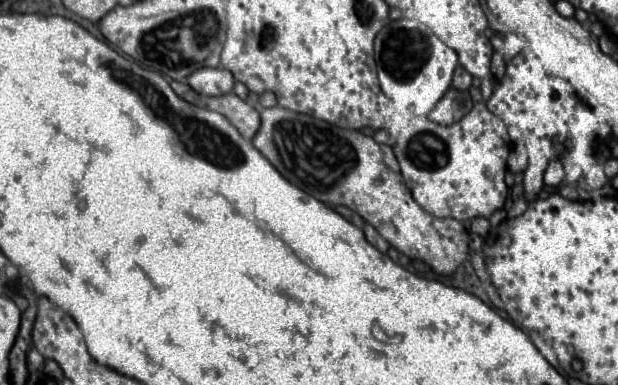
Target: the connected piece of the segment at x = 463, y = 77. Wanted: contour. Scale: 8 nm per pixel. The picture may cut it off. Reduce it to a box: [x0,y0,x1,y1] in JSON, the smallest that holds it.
[453,66,473,90]

